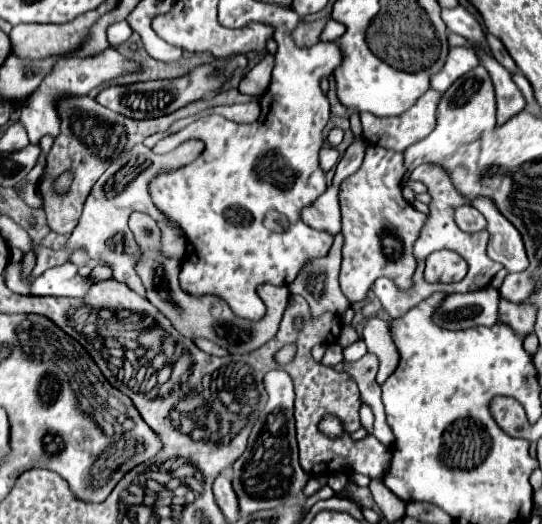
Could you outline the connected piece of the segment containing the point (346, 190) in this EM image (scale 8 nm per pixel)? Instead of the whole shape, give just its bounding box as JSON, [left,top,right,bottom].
[339,147,427,303]

